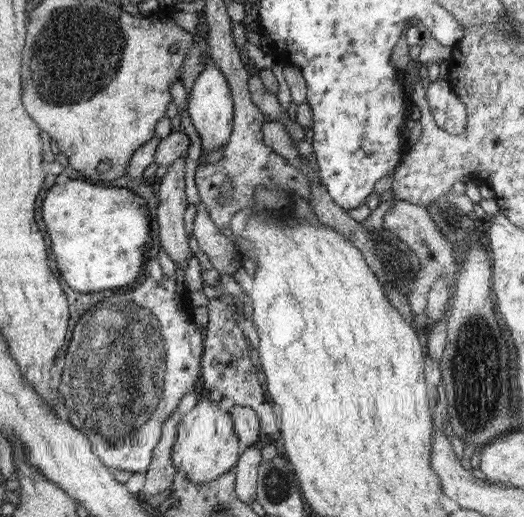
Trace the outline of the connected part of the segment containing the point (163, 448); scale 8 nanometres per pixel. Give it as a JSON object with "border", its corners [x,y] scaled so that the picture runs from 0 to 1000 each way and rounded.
{"border":[[[344,787],[315,816],[313,838],[298,865],[292,892],[279,911],[273,954],[279,963],[305,957],[317,946],[326,946],[338,907],[326,890],[326,872],[336,849],[338,822],[344,810]]]}

